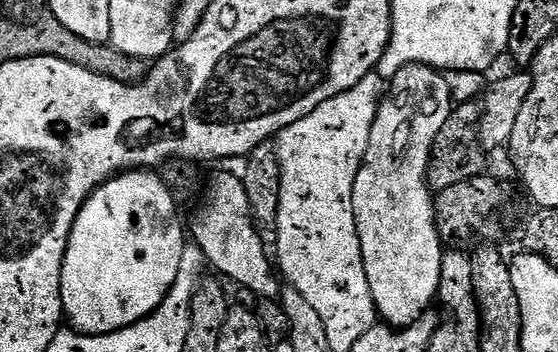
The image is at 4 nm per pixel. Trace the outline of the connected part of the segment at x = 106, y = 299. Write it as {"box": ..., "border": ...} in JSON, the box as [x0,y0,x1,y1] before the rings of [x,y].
{"box":[61,170,187,336],"border":[[[130,170],[120,173],[111,180],[106,180],[104,184],[98,184],[97,189],[93,191],[85,200],[84,206],[79,210],[75,218],[75,226],[69,235],[69,245],[63,258],[63,270],[61,271],[61,306],[63,316],[66,321],[69,320],[76,331],[86,336],[102,336],[118,332],[121,328],[131,326],[143,318],[147,318],[163,302],[163,298],[171,290],[175,282],[175,274],[179,274],[179,262],[183,258],[183,250],[187,243],[187,232],[183,227],[183,220],[177,217],[179,206],[173,201],[172,194],[167,190],[167,186],[161,181],[160,175],[153,170]]]}

